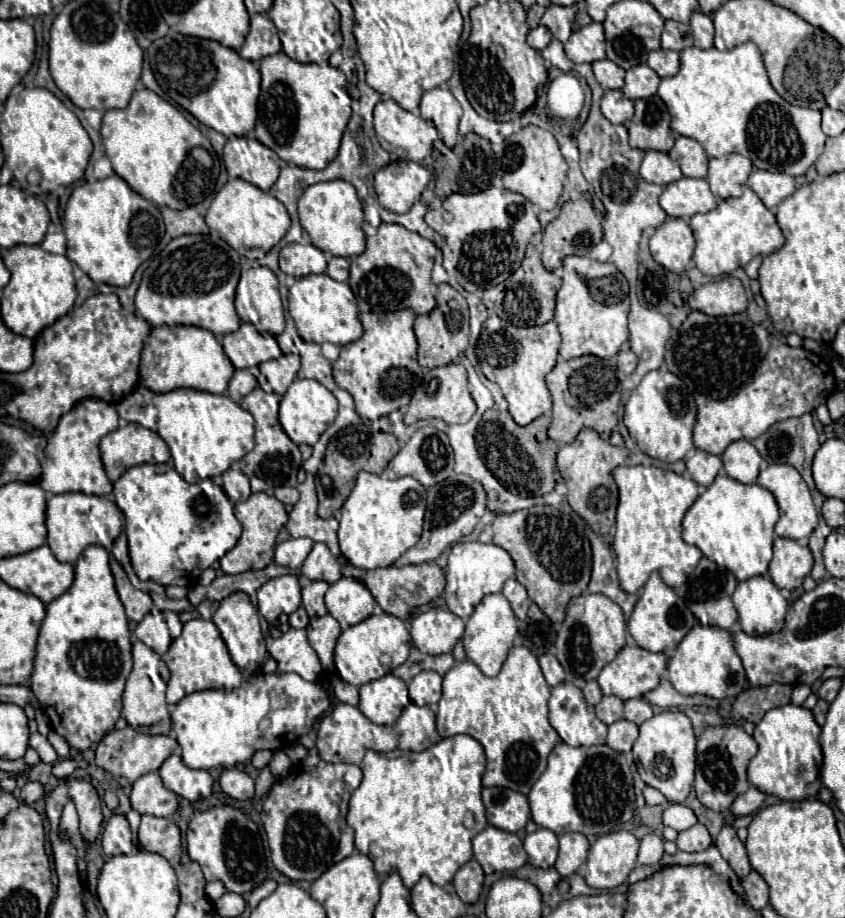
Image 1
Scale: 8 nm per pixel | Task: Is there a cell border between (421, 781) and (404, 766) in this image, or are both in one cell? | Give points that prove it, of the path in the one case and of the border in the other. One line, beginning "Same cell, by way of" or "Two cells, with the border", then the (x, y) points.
Same cell, by way of (415, 771)

